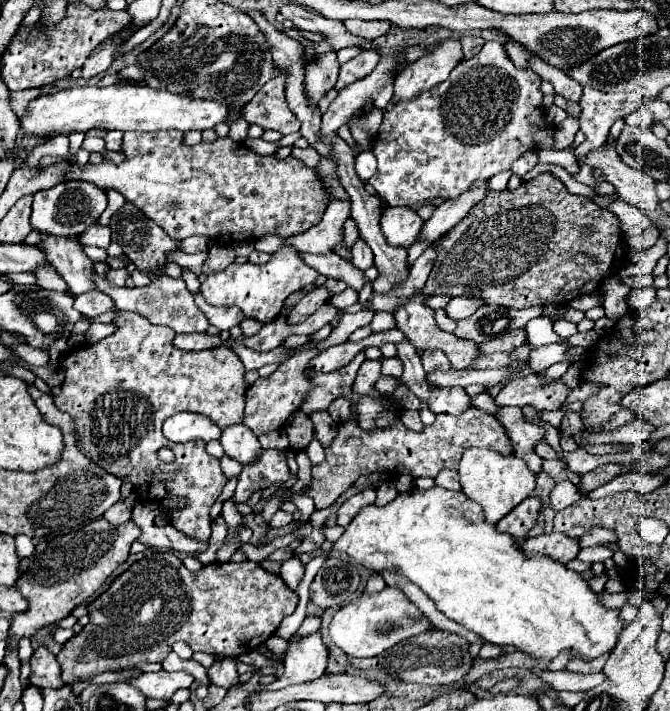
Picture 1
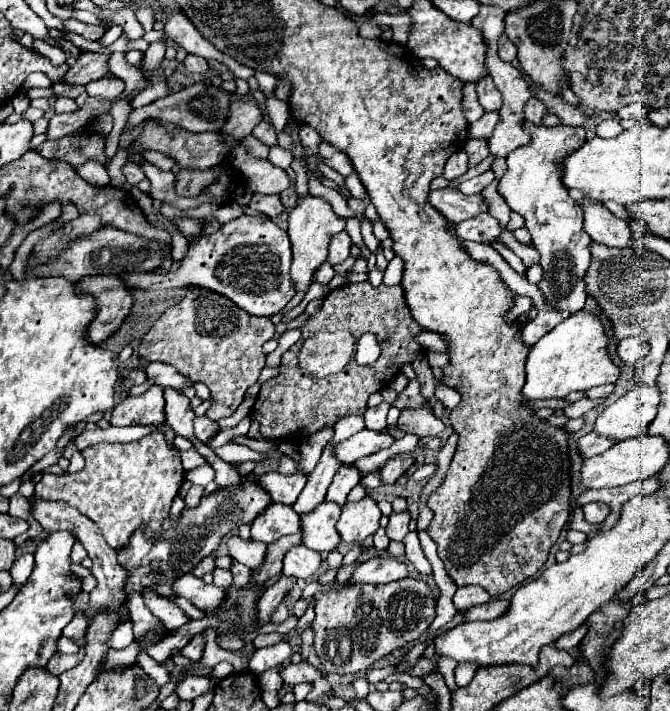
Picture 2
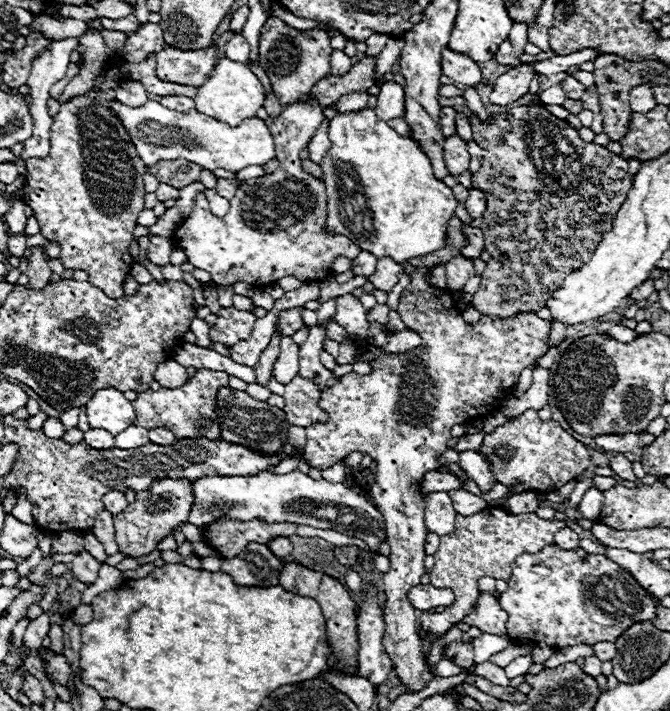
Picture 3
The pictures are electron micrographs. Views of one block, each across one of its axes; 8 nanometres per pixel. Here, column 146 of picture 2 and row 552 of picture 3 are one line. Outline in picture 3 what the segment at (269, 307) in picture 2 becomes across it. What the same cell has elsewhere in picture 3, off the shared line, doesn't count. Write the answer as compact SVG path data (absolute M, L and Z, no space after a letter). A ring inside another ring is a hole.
M276 538L276 540L272 540L268 546L270 546L270 550L272 550L276 556L286 556L286 554L292 550L292 544L290 544L288 538Z

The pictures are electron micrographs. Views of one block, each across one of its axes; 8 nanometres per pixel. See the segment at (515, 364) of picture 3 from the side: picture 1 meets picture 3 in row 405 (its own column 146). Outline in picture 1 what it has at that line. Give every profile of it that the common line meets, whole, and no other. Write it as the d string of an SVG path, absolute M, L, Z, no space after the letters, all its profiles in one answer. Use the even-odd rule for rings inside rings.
M120 312L114 324L118 326L114 334L106 336L96 344L82 344L78 348L72 348L66 352L66 358L60 360L64 382L60 386L60 394L54 396L54 404L58 410L72 416L76 426L74 434L78 438L80 452L86 458L90 458L122 482L128 480L134 486L134 492L140 496L140 500L152 500L156 504L162 504L166 498L182 496L186 500L186 506L166 512L170 524L192 540L210 542L210 508L218 500L228 478L220 468L220 460L206 452L202 440L184 444L170 442L162 434L162 422L176 412L190 410L208 416L220 428L226 428L234 422L238 424L244 414L244 366L240 358L234 354L234 350L226 346L198 352L180 350L172 344L172 328L150 324L146 318L134 312ZM162 446L174 450L176 460L172 464L164 464L158 460L156 450Z

